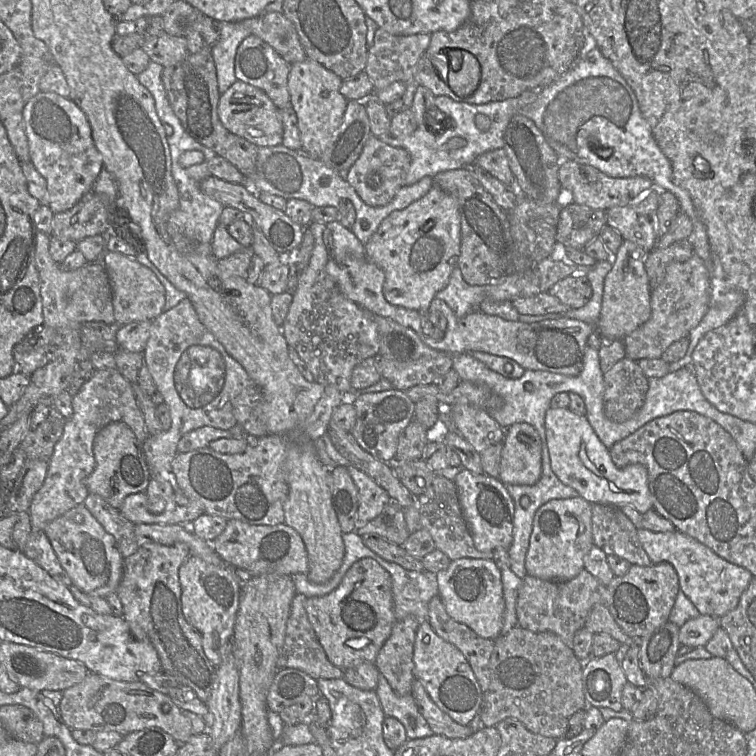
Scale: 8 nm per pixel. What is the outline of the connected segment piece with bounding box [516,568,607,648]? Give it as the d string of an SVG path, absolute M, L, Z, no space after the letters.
M585 568L565 582L547 581L526 575L518 590L516 614L518 626L535 633L553 632L572 648L575 633L584 627L596 604L606 601L606 586Z

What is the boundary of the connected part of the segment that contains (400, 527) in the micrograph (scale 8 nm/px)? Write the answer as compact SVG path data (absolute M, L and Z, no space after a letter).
M390 502L377 517L353 532L358 536L377 535L399 546L410 535L406 528L403 509L394 502Z

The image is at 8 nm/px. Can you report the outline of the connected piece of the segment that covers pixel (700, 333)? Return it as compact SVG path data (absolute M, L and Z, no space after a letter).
M739 289L717 297L710 298L709 309L700 323L689 333L689 346L683 358L669 364L670 372L675 372L684 367L690 367L692 353L700 339L709 331L712 331L730 321L739 313L745 302L745 294Z

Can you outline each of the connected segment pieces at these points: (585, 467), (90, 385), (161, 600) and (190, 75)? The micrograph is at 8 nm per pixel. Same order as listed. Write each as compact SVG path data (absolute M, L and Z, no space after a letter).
M550 407L545 415L545 428L552 471L580 497L591 504L631 506L640 513L653 509L647 469L641 464L617 468L609 449L600 441L586 416L577 415L569 408Z
M116 367L95 370L92 377L72 396L72 409L73 415L66 420L63 434L54 446L46 478L34 495L28 511L32 530L44 531L50 522L77 505L84 504L90 493L85 479L95 467L93 441L100 429L111 422L120 421L131 428L140 443L149 435L135 399L132 383L126 380Z
M148 543L140 546L134 554L123 560L122 578L116 593L123 606L122 617L129 625L132 635L138 640L148 640L154 646L163 673L173 677L181 686L193 690L206 703L213 688L216 667L204 654L201 635L185 620L182 613L179 568L189 556L190 550L184 543Z
M211 50L189 53L181 62L164 67L161 76L171 108L186 133L233 164L247 179L255 171L258 147L228 131L219 119L217 108L221 94Z

